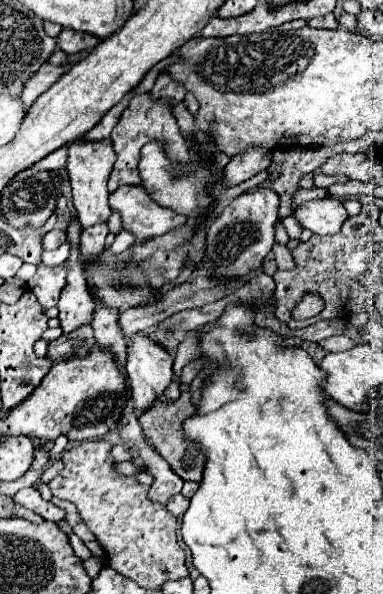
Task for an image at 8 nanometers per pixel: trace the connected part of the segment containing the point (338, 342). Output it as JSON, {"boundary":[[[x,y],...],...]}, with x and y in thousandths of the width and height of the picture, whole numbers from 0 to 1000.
{"boundary":[[[875,564],[875,567],[854,567],[854,571],[833,574],[828,581],[864,594],[864,591],[906,591],[906,588],[916,588],[927,577],[922,577],[911,567],[901,567],[901,564]]]}

